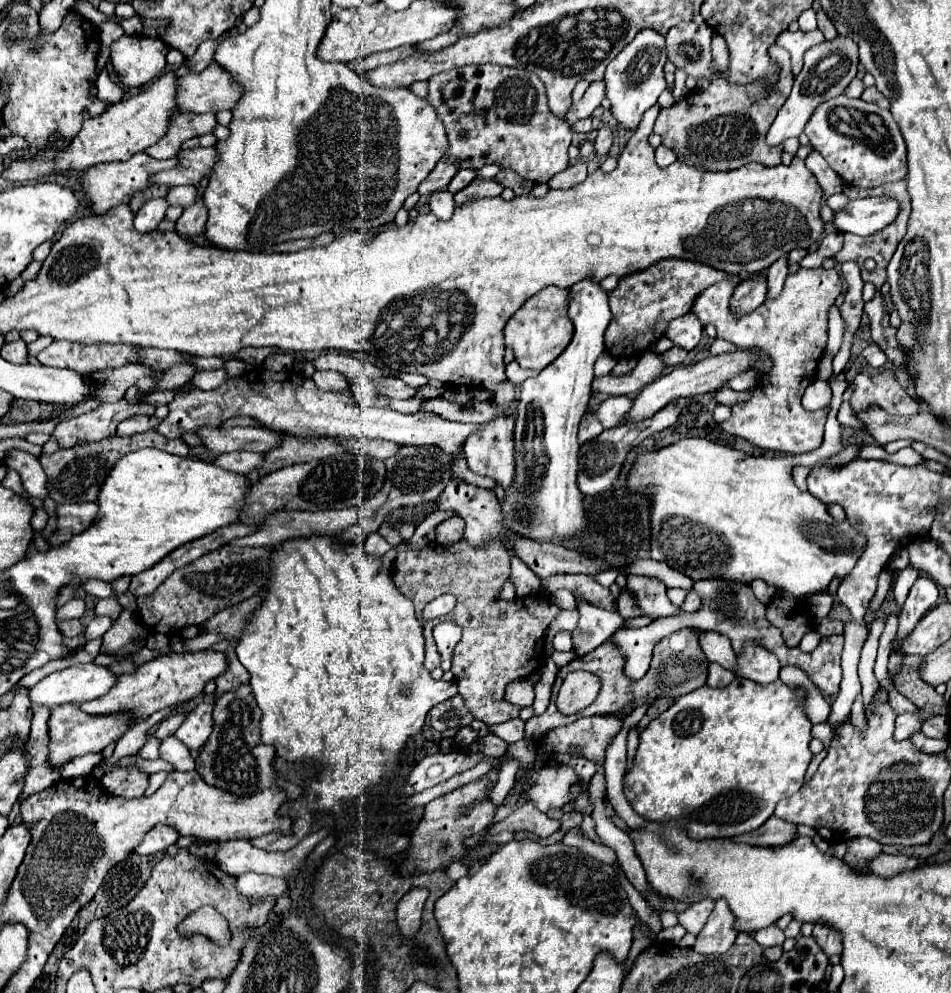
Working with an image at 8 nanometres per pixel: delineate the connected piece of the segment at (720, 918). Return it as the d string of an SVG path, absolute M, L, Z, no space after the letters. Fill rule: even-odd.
M725 899L715 901L713 915L707 919L703 931L697 935L697 941L693 949L697 953L725 953L737 937L737 929L733 923L733 913L729 911L729 905Z

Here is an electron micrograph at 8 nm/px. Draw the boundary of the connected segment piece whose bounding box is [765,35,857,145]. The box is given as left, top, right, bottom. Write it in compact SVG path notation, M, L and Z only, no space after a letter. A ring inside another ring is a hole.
M839 35L835 41L823 41L819 47L811 47L805 55L805 65L803 65L801 73L795 77L795 85L793 85L789 99L783 103L773 125L767 131L765 143L781 145L783 141L787 141L791 137L799 137L803 133L803 127L805 127L811 111L819 103L823 103L823 99L841 95L845 91L845 87L849 85L849 81L855 77L855 73L857 73L857 47L849 37ZM831 61L833 61L833 65L827 65Z

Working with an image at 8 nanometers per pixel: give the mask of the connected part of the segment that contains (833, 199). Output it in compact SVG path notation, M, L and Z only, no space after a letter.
M837 193L837 195L831 195L831 197L827 199L827 205L831 207L831 211L833 211L833 213L843 211L847 203L849 203L849 197L847 197L845 193Z

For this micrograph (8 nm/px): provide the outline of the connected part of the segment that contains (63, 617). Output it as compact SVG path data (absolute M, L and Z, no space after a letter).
M71 599L57 611L57 621L67 621L67 619L75 619L75 617L79 619L83 613L85 613L85 601Z

